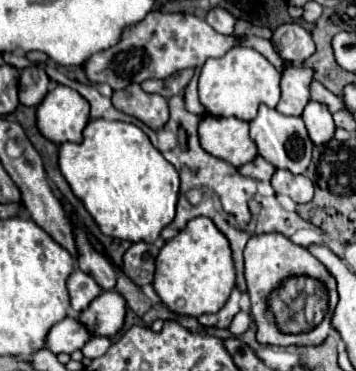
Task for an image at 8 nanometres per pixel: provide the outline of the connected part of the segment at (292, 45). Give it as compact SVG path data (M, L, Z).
M298 23L280 25L272 37L274 51L292 63L304 63L314 53L314 41L310 31Z

